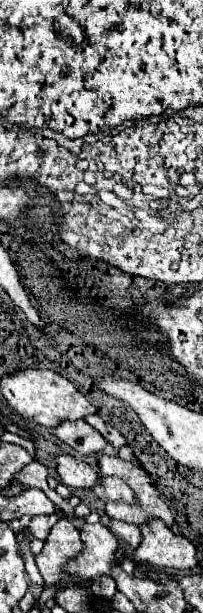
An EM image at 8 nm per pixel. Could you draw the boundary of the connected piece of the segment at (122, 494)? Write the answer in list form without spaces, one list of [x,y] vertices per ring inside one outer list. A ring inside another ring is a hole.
[[[101,476],[101,486],[93,488],[95,494],[99,498],[107,498],[107,500],[121,500],[125,504],[137,504],[135,494],[129,490],[129,486],[119,480],[119,478],[103,478]]]

